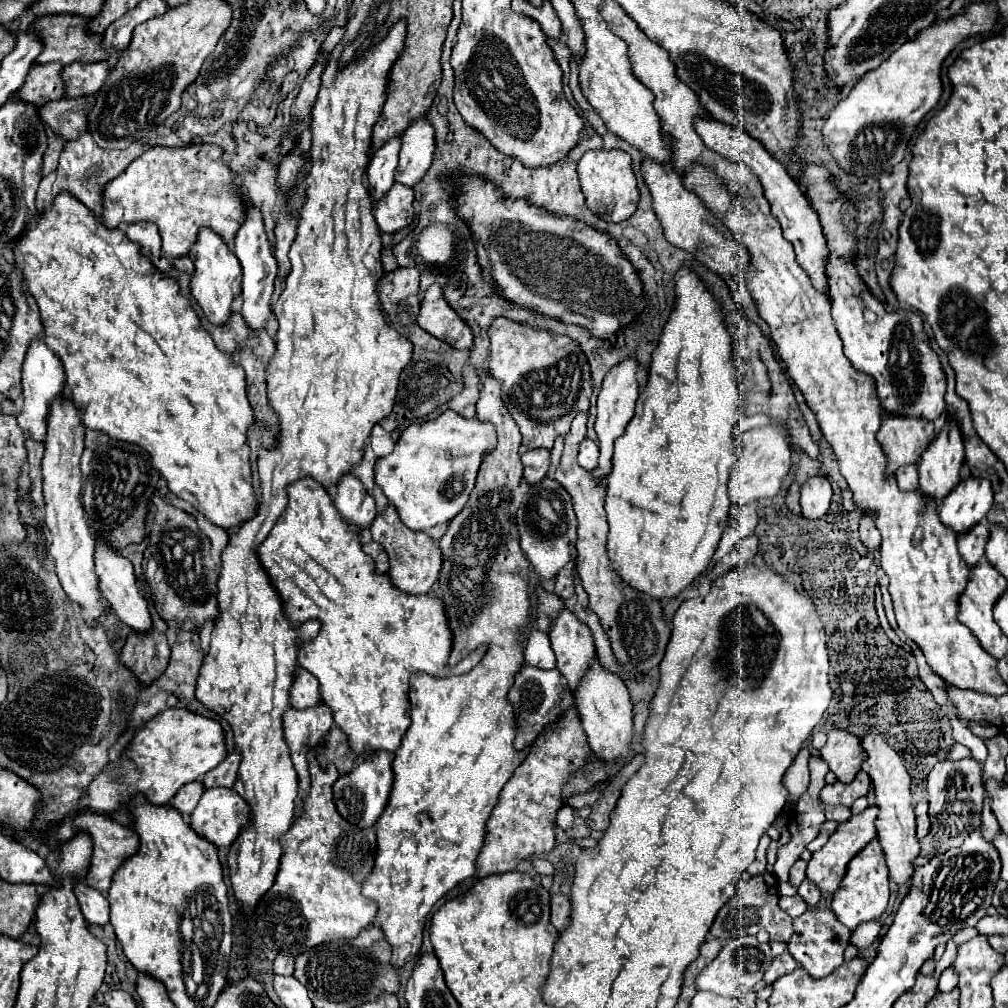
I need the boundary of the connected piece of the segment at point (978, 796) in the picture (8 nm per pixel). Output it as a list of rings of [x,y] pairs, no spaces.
[[[964,758],[960,762],[938,762],[928,774],[930,796],[930,834],[920,840],[920,856],[934,858],[950,848],[962,846],[970,832],[982,824],[982,802],[986,800],[982,788],[982,768],[976,760]]]

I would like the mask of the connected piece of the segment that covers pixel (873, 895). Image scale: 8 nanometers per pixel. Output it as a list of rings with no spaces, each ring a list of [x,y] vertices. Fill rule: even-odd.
[[[876,838],[860,854],[856,854],[852,862],[848,862],[848,870],[840,882],[840,888],[834,892],[834,898],[832,898],[832,912],[846,928],[850,928],[850,932],[854,932],[858,924],[880,918],[880,914],[888,906],[888,896],[890,896],[888,868],[884,862],[884,850]]]

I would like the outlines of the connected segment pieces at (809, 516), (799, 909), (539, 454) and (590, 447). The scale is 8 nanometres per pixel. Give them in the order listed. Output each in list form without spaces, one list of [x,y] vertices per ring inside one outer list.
[[[808,478],[800,488],[800,514],[806,520],[818,520],[830,508],[832,486],[828,478]]]
[[[780,896],[780,908],[790,914],[792,918],[798,918],[800,914],[806,912],[806,902],[802,896]]]
[[[528,450],[522,456],[522,466],[524,466],[522,478],[528,484],[538,484],[550,468],[550,452],[548,450]]]
[[[584,438],[578,446],[578,456],[576,462],[578,466],[582,466],[584,470],[592,470],[596,466],[596,458],[598,458],[598,450],[596,450],[596,442]]]

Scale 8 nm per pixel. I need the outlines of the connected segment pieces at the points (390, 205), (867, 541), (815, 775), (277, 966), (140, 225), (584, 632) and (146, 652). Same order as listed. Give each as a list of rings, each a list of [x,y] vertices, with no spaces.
[[[398,182],[392,190],[380,198],[374,206],[374,218],[380,226],[382,234],[396,234],[402,228],[410,226],[416,212],[414,212],[414,192],[410,186],[400,186]]]
[[[872,512],[864,514],[862,520],[860,520],[860,540],[870,550],[874,550],[874,548],[880,546],[880,532],[874,526],[874,520],[876,520],[876,514],[872,514]]]
[[[812,756],[810,762],[808,762],[808,770],[810,770],[810,784],[808,784],[808,790],[800,796],[800,800],[796,802],[796,810],[794,810],[794,818],[790,820],[788,824],[788,830],[792,832],[792,842],[790,846],[784,846],[784,850],[778,850],[778,860],[774,864],[774,876],[780,880],[780,882],[788,882],[788,870],[792,866],[792,862],[796,862],[796,858],[800,858],[802,850],[806,848],[808,842],[812,842],[816,836],[818,836],[818,830],[820,830],[820,824],[826,822],[826,820],[834,820],[834,822],[846,822],[852,812],[850,808],[846,806],[830,806],[830,804],[824,804],[820,800],[820,790],[824,788],[824,776],[828,772],[828,766],[822,758],[818,756]]]
[[[278,954],[274,960],[274,974],[282,974],[282,976],[290,976],[294,972],[294,958]]]
[[[136,222],[132,226],[126,228],[126,236],[140,246],[142,256],[146,256],[160,272],[168,272],[172,266],[166,258],[162,258],[160,254],[160,236],[156,226],[152,226],[150,222]]]
[[[564,606],[564,610],[552,622],[548,636],[550,646],[556,654],[556,668],[564,674],[568,688],[574,692],[576,684],[588,670],[588,664],[596,656],[594,636],[590,628],[580,622],[568,606]]]
[[[150,606],[154,628],[150,632],[132,632],[122,648],[120,662],[138,678],[142,686],[150,686],[166,670],[170,648],[166,642],[166,622]]]

